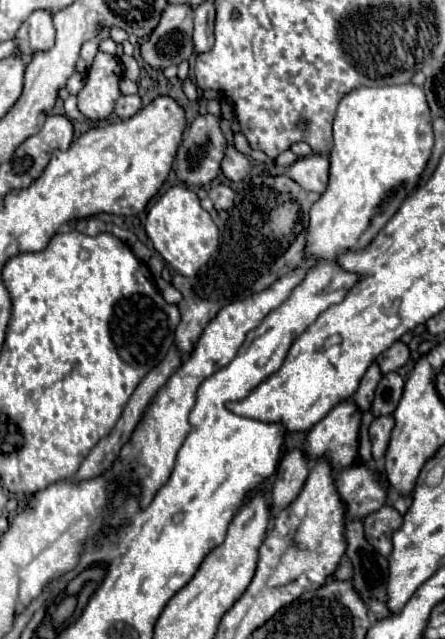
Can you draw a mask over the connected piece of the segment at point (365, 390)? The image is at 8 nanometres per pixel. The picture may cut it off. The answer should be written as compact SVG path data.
M373 363L367 369L367 373L363 375L363 379L361 379L361 383L359 383L359 387L357 387L355 395L353 395L353 403L359 407L361 415L365 415L369 411L371 401L373 401L373 393L375 393L375 387L377 387L379 379L381 379L381 371L379 371L377 363Z

